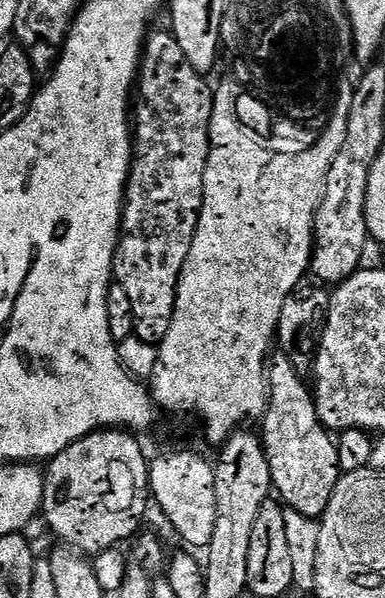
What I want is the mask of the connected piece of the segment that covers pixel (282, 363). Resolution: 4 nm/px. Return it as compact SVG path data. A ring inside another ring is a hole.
M285 353L272 354L267 365L267 380L269 400L263 414L265 426L259 429L259 436L265 445L276 496L299 516L320 519L325 516L342 475L337 442L321 424L314 390L305 386L306 378Z

